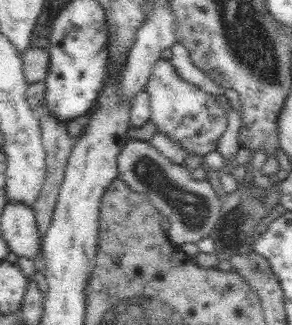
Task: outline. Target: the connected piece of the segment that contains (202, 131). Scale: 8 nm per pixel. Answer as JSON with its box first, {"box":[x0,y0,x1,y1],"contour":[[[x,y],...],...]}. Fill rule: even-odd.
{"box":[146,59,228,156],"contour":[[[159,59],[153,65],[146,85],[151,94],[150,119],[157,125],[158,131],[181,145],[181,149],[185,149],[188,154],[204,156],[211,151],[217,151],[219,139],[227,129],[228,115],[213,94],[183,80],[177,68],[170,60],[165,59]]]}

